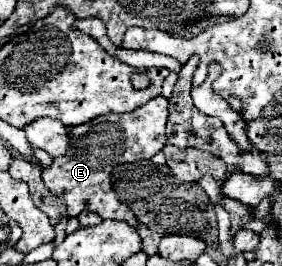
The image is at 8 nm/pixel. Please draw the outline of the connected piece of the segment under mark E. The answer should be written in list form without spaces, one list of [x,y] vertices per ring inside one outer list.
[[[157,96],[151,102],[135,108],[133,112],[127,112],[127,114],[103,114],[103,116],[91,120],[91,122],[73,126],[71,128],[71,150],[63,158],[61,156],[53,158],[51,166],[41,168],[41,178],[43,178],[45,186],[53,194],[57,194],[57,196],[61,196],[65,200],[67,216],[77,216],[83,210],[89,210],[89,212],[97,212],[99,216],[125,220],[129,226],[135,228],[137,226],[137,218],[135,218],[133,210],[125,202],[121,202],[117,198],[115,191],[112,188],[107,188],[107,184],[111,182],[111,170],[115,166],[131,164],[135,160],[151,160],[165,146],[165,142],[167,142],[165,140],[165,122],[167,122],[167,100],[163,96]]]

